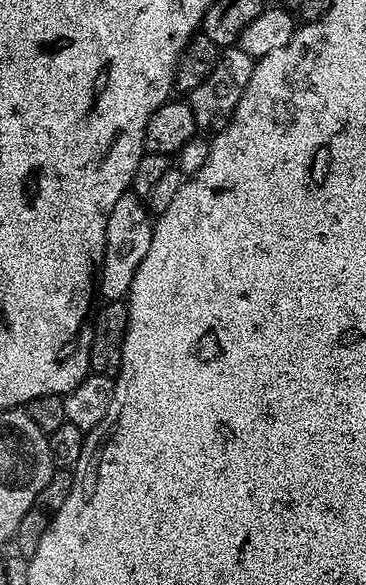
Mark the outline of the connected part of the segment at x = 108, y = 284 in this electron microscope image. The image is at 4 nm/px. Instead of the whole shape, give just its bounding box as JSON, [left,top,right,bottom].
[99,190,153,300]

